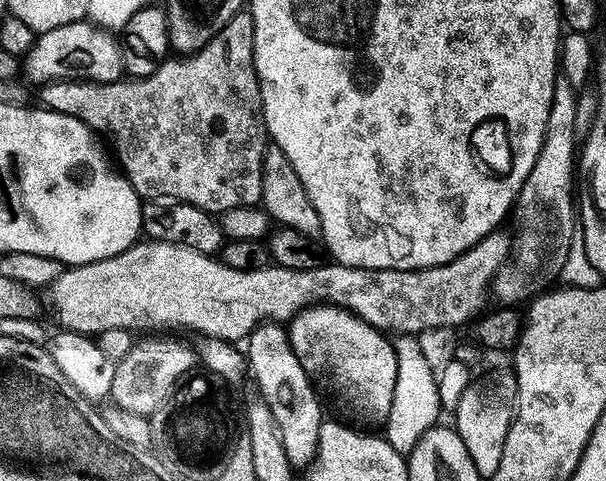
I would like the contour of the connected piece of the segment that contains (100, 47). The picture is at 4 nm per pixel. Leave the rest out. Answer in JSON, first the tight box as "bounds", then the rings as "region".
{"bounds":[23,21,125,85],"region":[[[91,21],[58,25],[58,29],[37,34],[28,54],[23,56],[24,71],[36,85],[59,79],[78,79],[90,83],[115,83],[125,74],[117,36]]]}

